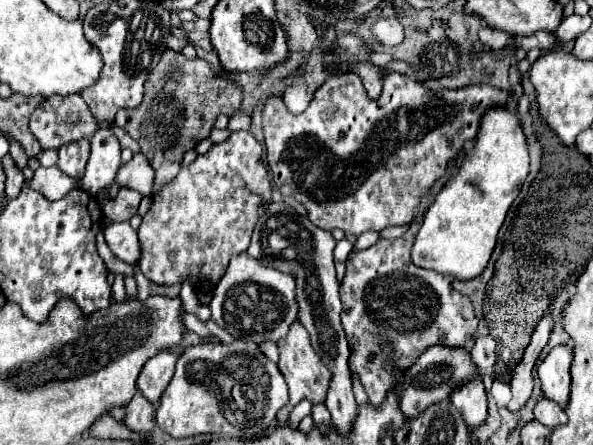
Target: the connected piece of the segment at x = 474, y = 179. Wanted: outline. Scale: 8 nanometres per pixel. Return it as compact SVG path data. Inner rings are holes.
M488 109L476 145L428 207L412 245L412 261L458 281L476 279L490 261L498 231L528 175L528 147L516 113Z

